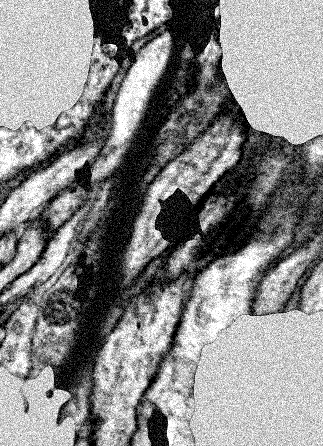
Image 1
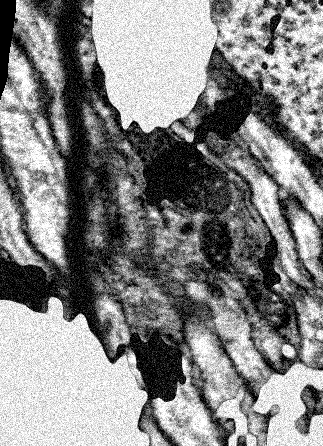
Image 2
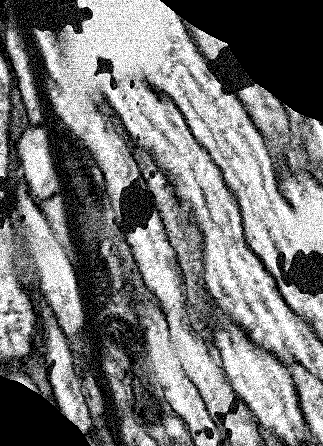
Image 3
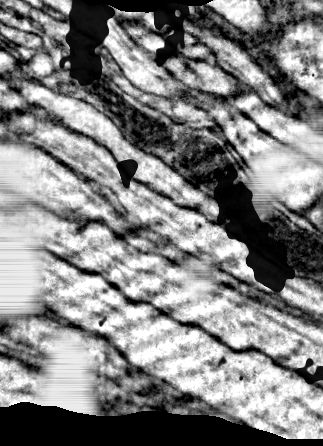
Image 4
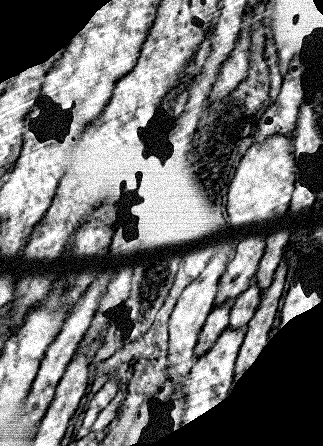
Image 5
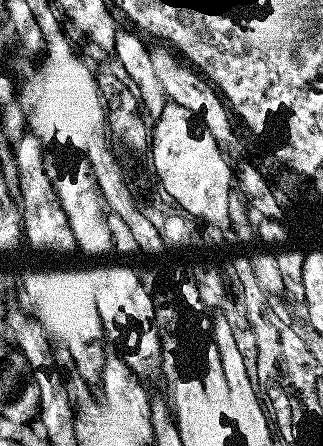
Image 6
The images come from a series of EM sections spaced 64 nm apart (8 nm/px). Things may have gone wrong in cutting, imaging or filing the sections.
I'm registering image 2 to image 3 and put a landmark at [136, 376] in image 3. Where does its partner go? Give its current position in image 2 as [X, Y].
[251, 278]

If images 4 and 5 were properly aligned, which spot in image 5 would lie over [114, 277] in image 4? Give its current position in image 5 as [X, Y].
[56, 207]

